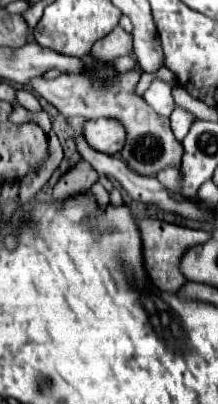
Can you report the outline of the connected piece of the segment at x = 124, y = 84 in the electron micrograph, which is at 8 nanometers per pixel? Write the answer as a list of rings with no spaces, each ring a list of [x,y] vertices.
[[[129,70],[117,74],[111,79],[90,78],[81,74],[61,74],[55,80],[45,78],[33,78],[29,86],[41,94],[47,102],[51,102],[61,114],[67,118],[79,116],[83,120],[97,120],[97,118],[115,118],[123,124],[127,138],[125,146],[121,150],[121,158],[125,164],[143,176],[155,176],[159,170],[165,170],[169,166],[179,166],[183,156],[181,142],[173,136],[169,128],[169,120],[161,118],[159,114],[153,114],[153,108],[135,92],[135,86],[139,82],[141,74],[135,70]]]

